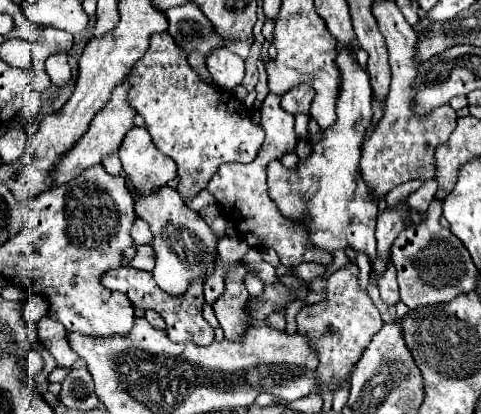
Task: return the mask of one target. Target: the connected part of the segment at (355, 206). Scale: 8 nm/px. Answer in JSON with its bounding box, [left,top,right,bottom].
[268,53,378,259]

